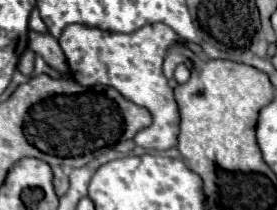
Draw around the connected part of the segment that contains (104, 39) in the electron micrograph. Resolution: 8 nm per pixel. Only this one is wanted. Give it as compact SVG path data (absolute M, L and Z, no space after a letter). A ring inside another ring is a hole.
M151 23L127 35L89 29L83 25L69 25L59 37L59 45L71 69L71 77L79 85L115 87L135 105L149 109L153 115L153 125L143 129L143 147L155 151L175 147L179 137L179 107L173 97L173 89L167 85L167 79L163 75L163 59L167 55L167 49L179 41L183 39L163 23Z

